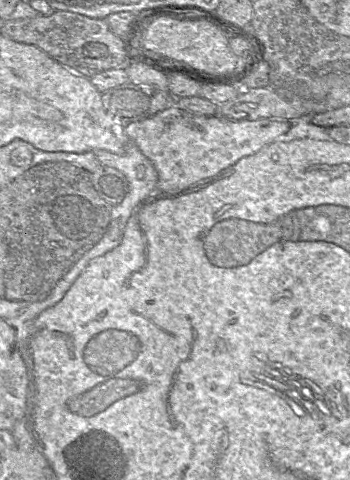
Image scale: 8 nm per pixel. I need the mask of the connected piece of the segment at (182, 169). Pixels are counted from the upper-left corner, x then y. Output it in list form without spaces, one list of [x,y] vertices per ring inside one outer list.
[[[173,104],[153,116],[124,125],[124,131],[130,142],[135,144],[155,167],[158,173],[159,193],[180,192],[202,179],[213,177],[241,158],[252,155],[264,146],[277,141],[278,136],[287,133],[289,129],[290,123],[286,119],[262,118],[237,121],[217,115],[195,115]]]

